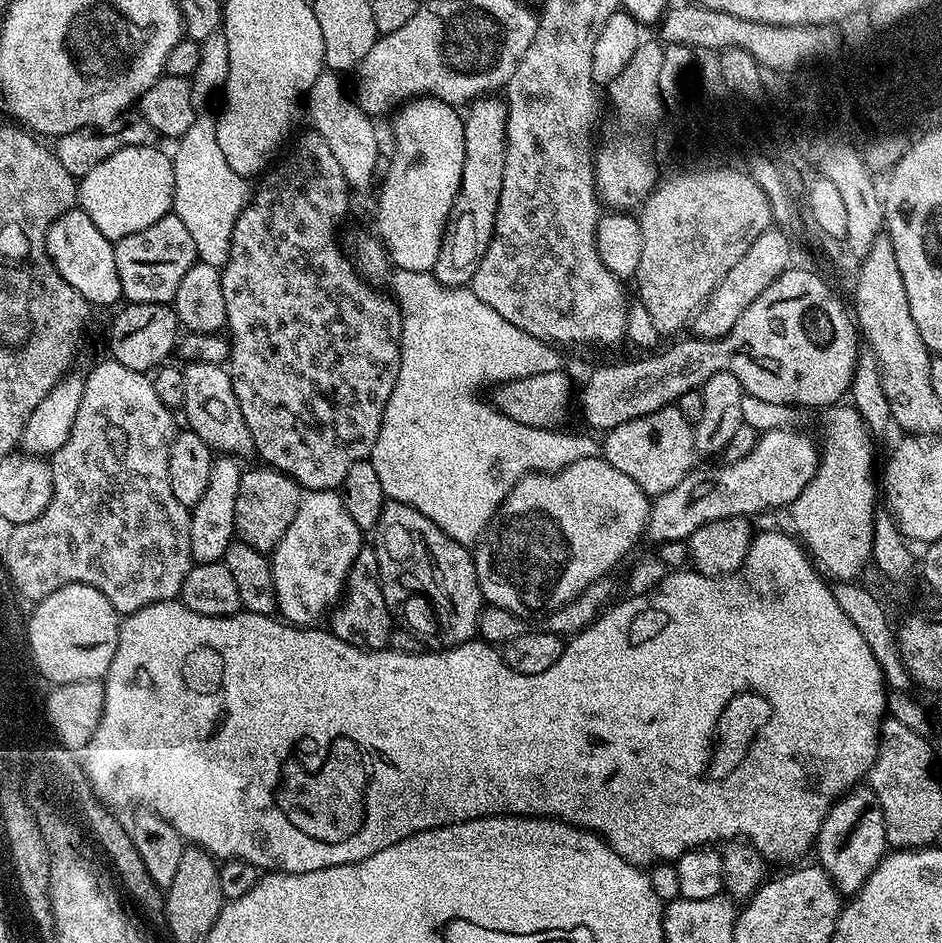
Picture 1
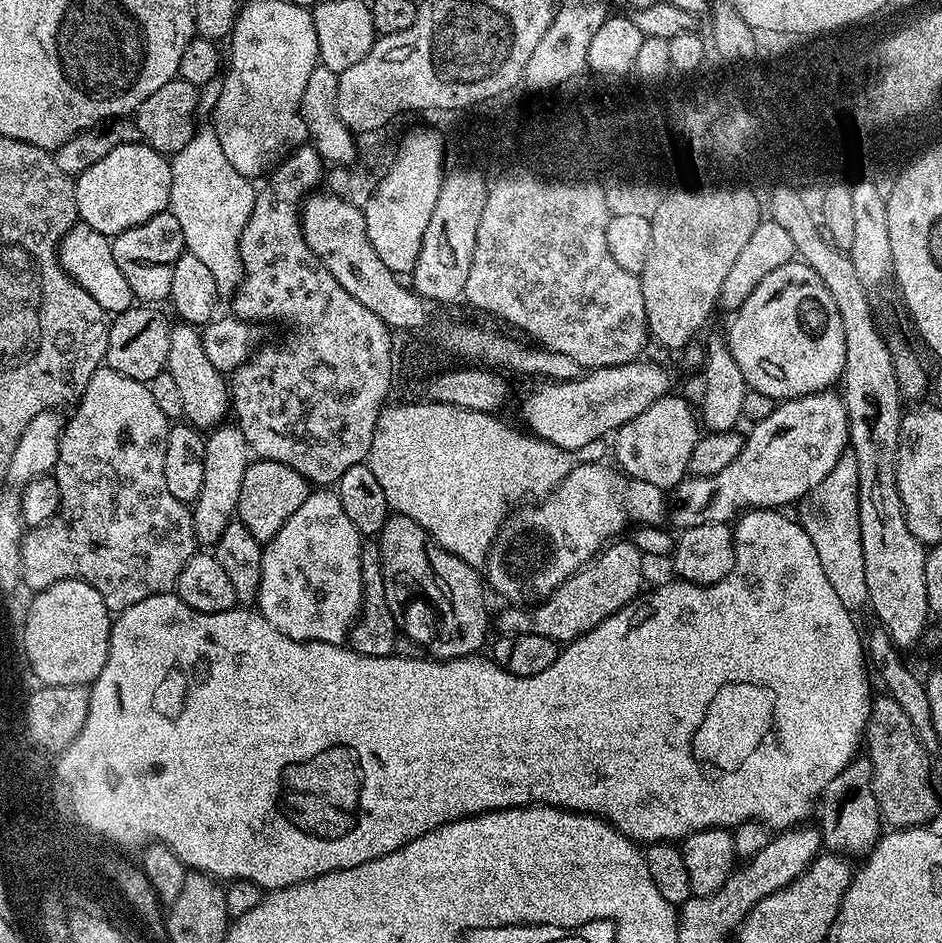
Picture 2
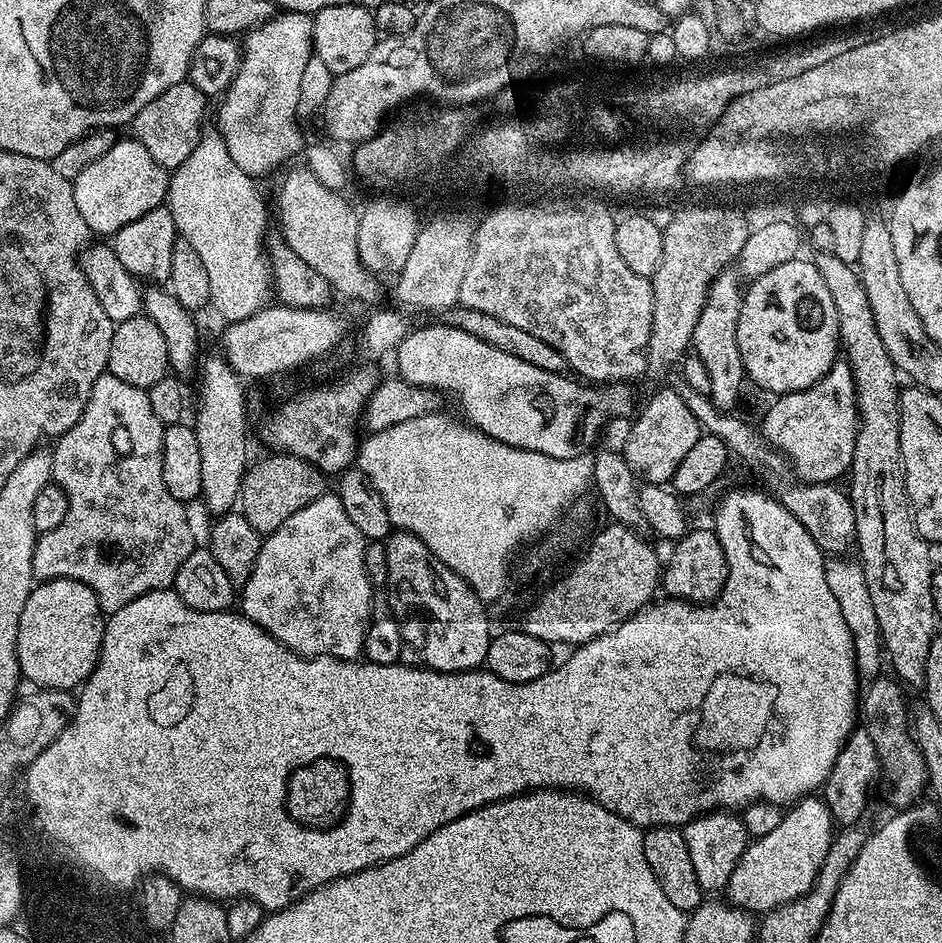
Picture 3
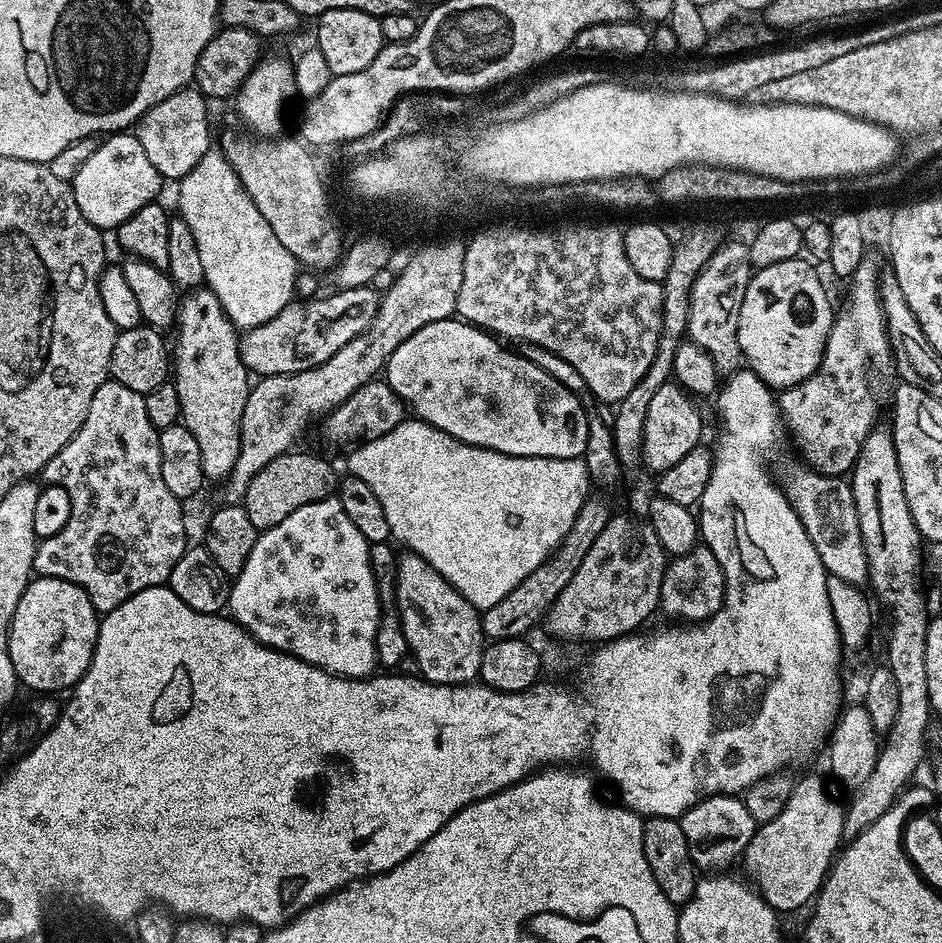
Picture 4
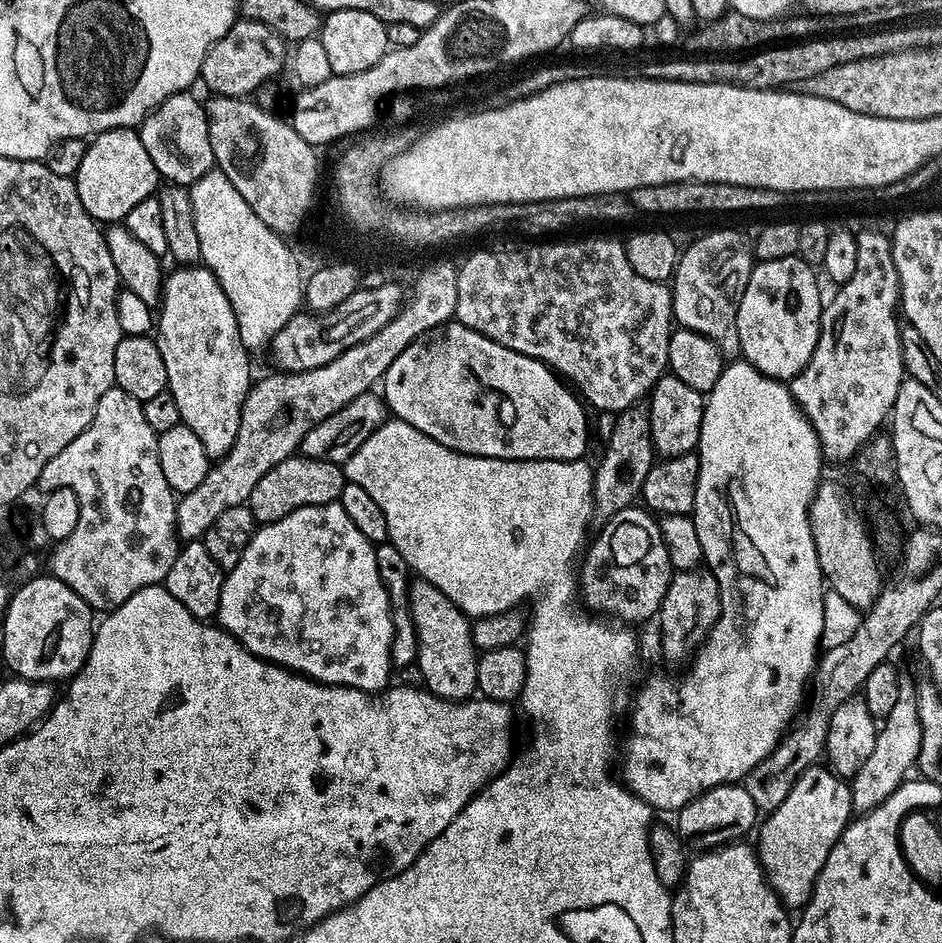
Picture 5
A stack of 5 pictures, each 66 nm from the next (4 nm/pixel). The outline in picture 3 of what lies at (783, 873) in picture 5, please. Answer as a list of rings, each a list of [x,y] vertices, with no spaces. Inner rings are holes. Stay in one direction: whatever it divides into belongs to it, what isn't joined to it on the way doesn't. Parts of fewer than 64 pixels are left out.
[[[809,794],[781,815],[770,834],[755,837],[738,858],[726,889],[726,900],[752,914],[772,912],[794,902],[814,886],[834,839],[834,821],[819,795]]]

